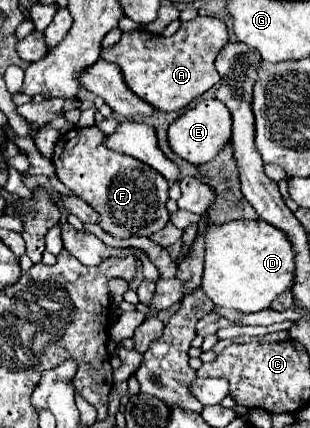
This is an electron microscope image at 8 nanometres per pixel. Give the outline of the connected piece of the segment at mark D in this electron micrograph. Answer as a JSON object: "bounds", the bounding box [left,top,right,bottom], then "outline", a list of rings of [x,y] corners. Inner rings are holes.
{"bounds":[201,221,293,313],"outline":[[[231,221],[207,225],[201,289],[219,307],[255,313],[269,309],[271,301],[293,285],[293,249],[283,231],[257,221]]]}

